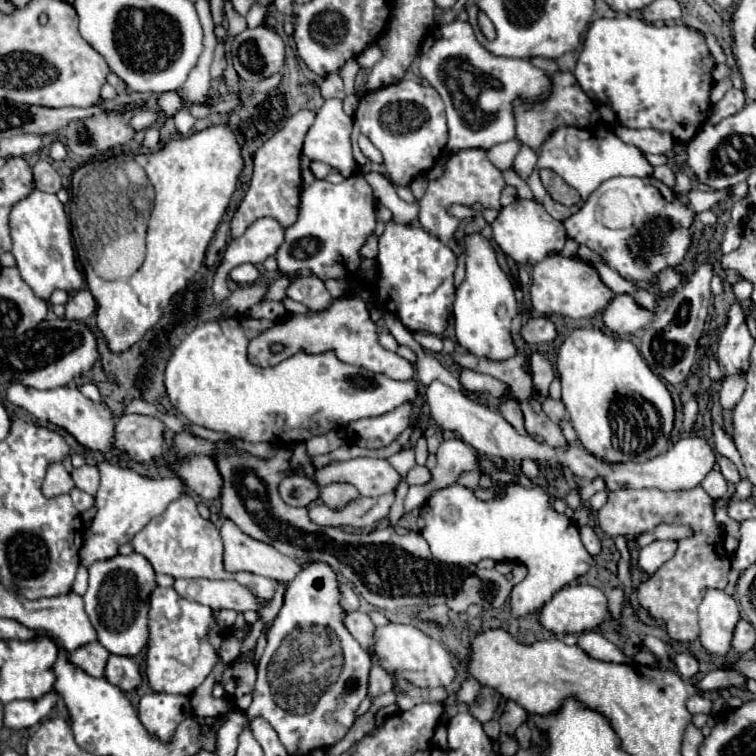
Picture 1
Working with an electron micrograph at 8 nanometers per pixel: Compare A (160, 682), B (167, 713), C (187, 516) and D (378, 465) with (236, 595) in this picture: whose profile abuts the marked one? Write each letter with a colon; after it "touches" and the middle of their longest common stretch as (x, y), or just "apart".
A: touches (191, 600)
B: apart
C: touches (226, 579)
D: apart

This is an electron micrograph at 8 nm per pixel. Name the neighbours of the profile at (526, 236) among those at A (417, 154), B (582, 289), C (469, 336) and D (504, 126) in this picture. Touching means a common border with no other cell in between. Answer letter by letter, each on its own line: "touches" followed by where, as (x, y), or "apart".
A: apart
B: touches (544, 258)
C: touches (494, 244)
D: apart

